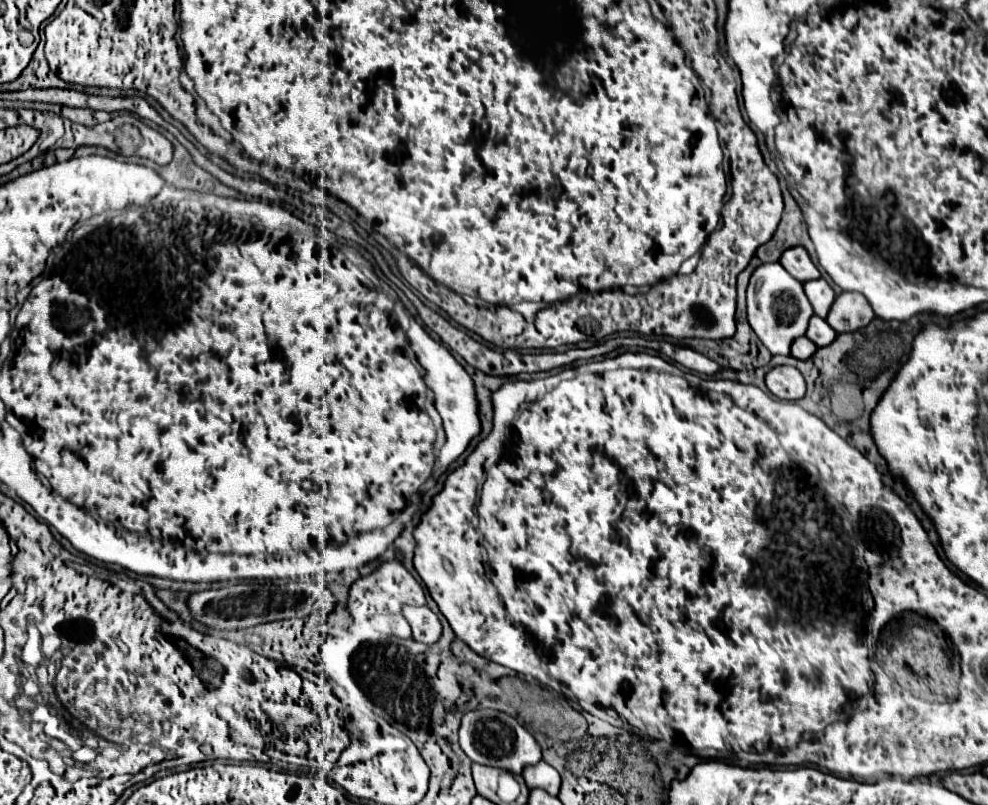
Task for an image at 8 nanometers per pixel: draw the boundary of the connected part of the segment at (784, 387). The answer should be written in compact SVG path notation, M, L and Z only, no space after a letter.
M780 365L766 373L766 387L772 395L786 401L798 401L806 393L806 383L796 367Z

